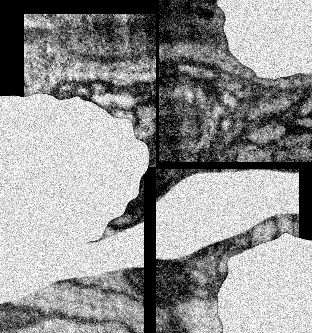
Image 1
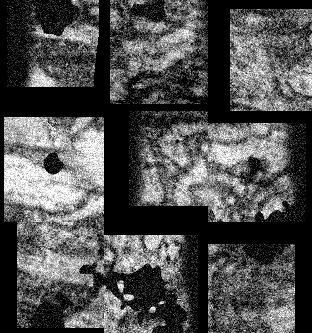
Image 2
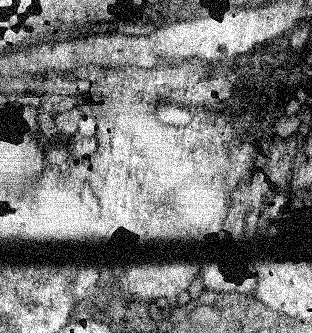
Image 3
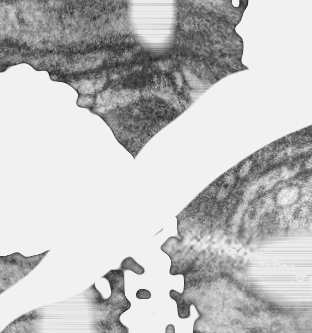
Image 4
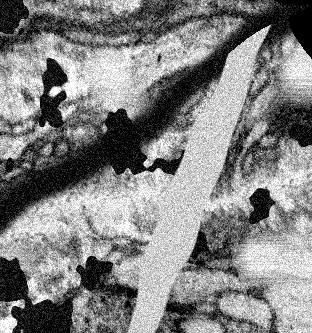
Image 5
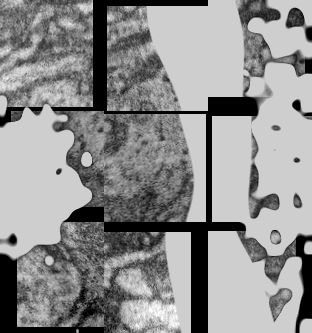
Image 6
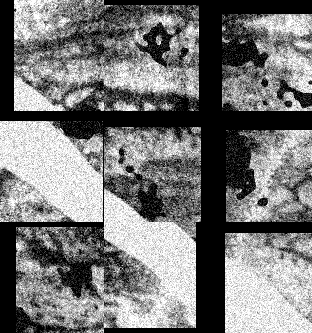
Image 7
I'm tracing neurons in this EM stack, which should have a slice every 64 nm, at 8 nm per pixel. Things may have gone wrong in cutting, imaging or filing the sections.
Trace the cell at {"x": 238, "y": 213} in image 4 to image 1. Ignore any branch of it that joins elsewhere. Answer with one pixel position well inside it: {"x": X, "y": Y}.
{"x": 268, "y": 133}

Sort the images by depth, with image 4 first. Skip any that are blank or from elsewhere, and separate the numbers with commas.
4, 1, 7, 3, 5, 2, 6

